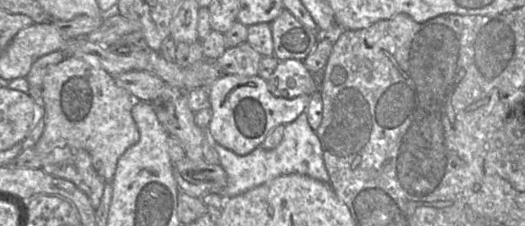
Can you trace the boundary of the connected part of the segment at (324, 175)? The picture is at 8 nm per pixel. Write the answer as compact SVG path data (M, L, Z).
M302 113L293 122L284 126L283 138L279 145L271 150L261 146L247 155L239 156L232 151L215 143L209 133L206 133L206 142L212 145L219 157L219 165L227 175L225 188L218 192L222 198L233 198L255 187L263 185L279 176L300 174L313 179L328 182L329 176L323 161L323 152L316 132L310 127L306 113Z

